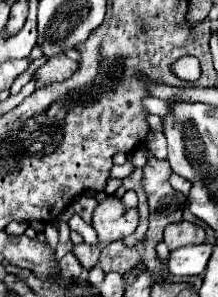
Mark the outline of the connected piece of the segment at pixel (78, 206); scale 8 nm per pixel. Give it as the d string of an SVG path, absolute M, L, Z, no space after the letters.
M81 195L77 197L77 201L73 201L73 207L75 207L75 213L83 217L85 223L91 223L91 215L93 215L93 209L97 207L97 199Z

